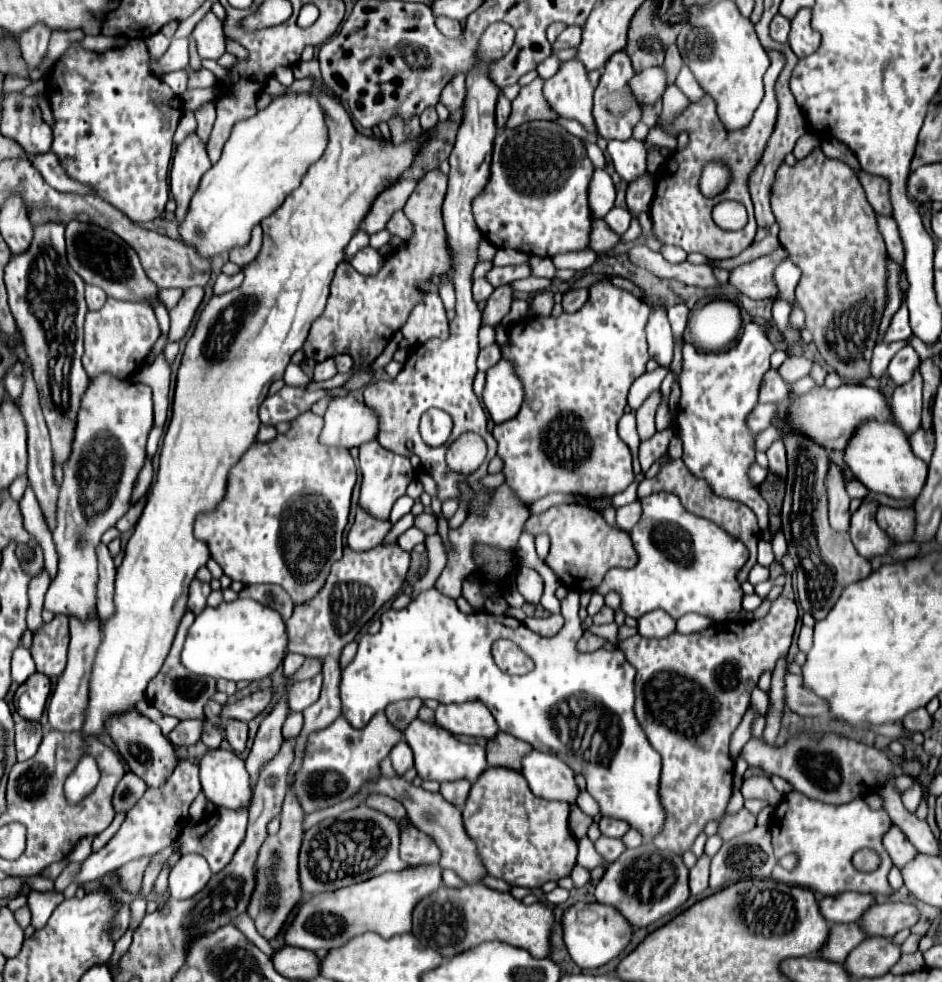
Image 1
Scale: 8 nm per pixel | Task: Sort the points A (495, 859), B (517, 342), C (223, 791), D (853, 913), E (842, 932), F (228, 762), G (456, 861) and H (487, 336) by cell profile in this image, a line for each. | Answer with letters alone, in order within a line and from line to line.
A
B
C F
D
E
G
H

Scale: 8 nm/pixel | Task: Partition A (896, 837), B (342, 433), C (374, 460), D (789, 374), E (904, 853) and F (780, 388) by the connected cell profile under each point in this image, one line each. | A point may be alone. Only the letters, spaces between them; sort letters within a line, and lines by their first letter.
A E
B
C
D
F

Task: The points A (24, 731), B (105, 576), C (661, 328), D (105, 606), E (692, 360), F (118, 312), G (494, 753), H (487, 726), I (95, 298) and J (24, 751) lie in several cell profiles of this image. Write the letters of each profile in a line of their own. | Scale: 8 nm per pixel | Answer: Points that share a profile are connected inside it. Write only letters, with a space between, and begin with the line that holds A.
A J
B D
C
E
F
G
H
I

